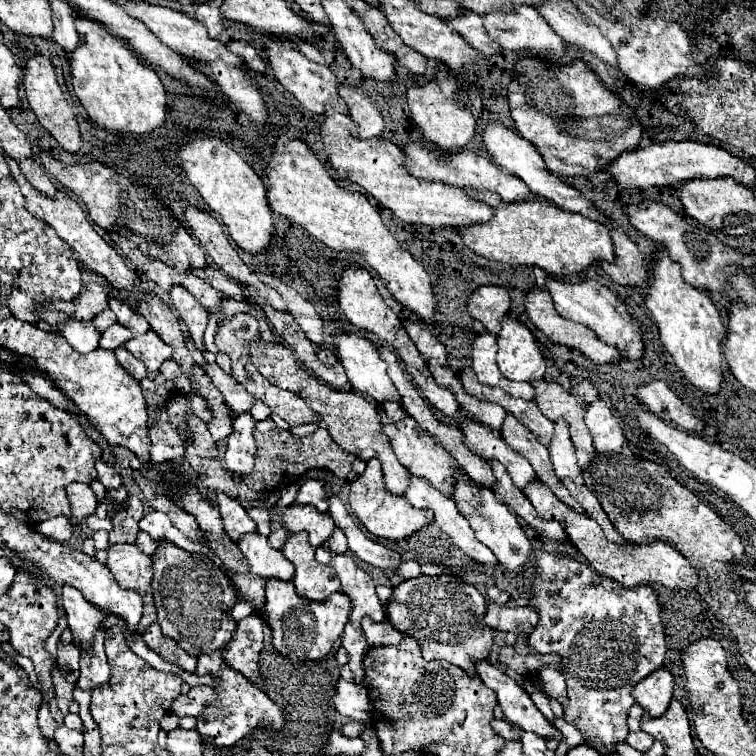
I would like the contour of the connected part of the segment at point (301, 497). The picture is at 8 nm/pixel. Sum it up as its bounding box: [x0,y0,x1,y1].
[295,480,327,512]

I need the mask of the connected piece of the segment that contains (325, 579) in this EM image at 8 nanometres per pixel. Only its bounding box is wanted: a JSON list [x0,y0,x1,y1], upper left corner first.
[283,532,341,602]

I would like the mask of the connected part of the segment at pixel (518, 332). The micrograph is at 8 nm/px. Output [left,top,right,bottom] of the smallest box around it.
[497,318,547,382]

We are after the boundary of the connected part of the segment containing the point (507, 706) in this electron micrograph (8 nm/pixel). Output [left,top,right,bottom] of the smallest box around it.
[475,660,559,740]

